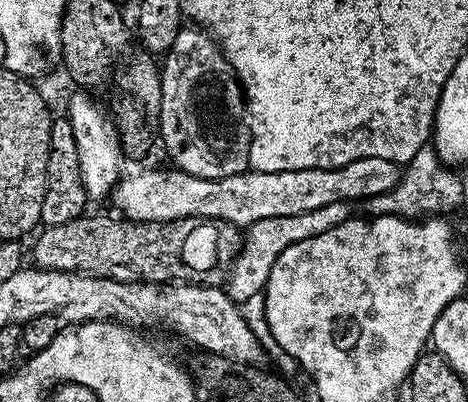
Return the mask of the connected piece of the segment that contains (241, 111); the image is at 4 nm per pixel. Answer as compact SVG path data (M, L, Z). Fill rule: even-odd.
M199 26L181 27L174 46L163 53L160 69L160 119L158 121L158 140L164 143L168 156L179 171L206 178L221 180L234 174L249 171L250 142L252 133L248 130L244 90L236 73L228 64L224 51L205 29Z

